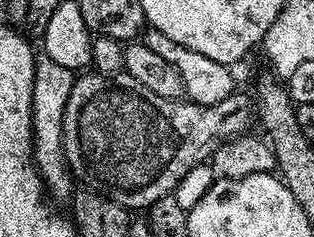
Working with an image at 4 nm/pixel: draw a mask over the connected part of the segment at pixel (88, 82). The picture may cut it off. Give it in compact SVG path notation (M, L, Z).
M87 71L82 75L76 76L75 86L69 95L69 103L65 103L65 115L63 116L63 154L67 157L67 168L71 170L74 180L80 186L94 189L96 193L103 194L110 201L116 201L118 205L124 205L129 211L136 211L135 209L143 211L150 207L157 199L172 196L177 183L181 183L181 179L185 179L185 175L189 175L189 171L193 171L193 167L210 162L211 154L224 141L229 141L232 137L246 134L250 130L247 128L251 125L251 117L253 121L252 98L250 101L240 91L233 92L231 96L221 99L215 105L199 105L188 99L172 99L157 95L153 91L149 91L149 87L145 87L145 83L137 83L137 79L133 79L130 73L126 71L112 73L110 75L96 71Z

